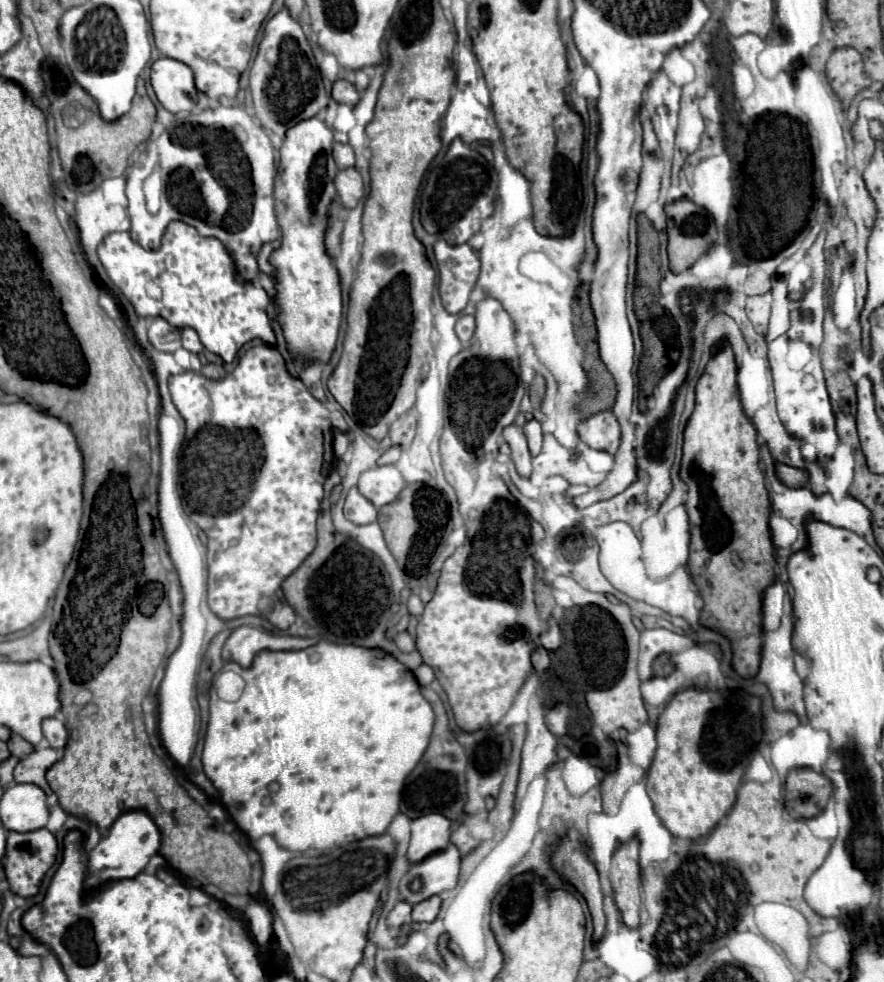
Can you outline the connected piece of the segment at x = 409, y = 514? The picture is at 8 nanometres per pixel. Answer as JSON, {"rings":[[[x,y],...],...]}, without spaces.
{"rings":[[[410,485],[402,491],[396,503],[390,503],[388,507],[378,509],[378,523],[384,531],[384,539],[400,567],[406,563],[408,551],[418,531],[418,521],[414,513],[414,493],[416,491],[418,491],[418,485]]]}

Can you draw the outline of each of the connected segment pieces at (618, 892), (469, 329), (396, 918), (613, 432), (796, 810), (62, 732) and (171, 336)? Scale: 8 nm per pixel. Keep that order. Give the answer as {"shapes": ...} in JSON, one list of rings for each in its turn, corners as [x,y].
{"shapes":[[[[638,841],[624,843],[612,857],[610,883],[614,889],[616,909],[622,913],[622,921],[630,929],[640,927],[640,867],[638,867]]],[[[460,315],[456,321],[456,335],[458,339],[466,345],[470,341],[470,337],[474,335],[474,317],[472,315]]],[[[398,901],[396,907],[388,913],[388,925],[400,927],[402,923],[408,923],[410,921],[410,911],[412,911],[412,905],[408,901]]],[[[580,421],[580,439],[592,449],[616,453],[620,445],[620,425],[618,421]]],[[[792,769],[786,779],[784,805],[794,819],[818,815],[832,795],[828,777],[814,769]]],[[[48,717],[42,721],[42,731],[46,741],[54,747],[54,749],[62,749],[68,741],[68,729],[64,725],[64,721],[60,721],[60,717]]],[[[156,317],[150,327],[148,327],[148,339],[150,343],[158,349],[158,351],[176,351],[178,347],[182,347],[182,341],[180,341],[180,329],[178,327],[172,327],[166,319],[162,317]]]]}

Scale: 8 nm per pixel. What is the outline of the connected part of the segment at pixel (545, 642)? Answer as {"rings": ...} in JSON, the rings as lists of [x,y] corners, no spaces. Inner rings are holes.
{"rings":[[[550,619],[546,633],[540,635],[540,645],[542,645],[546,651],[556,651],[556,649],[560,649],[560,643],[562,643],[562,637],[560,637],[558,623],[556,623],[556,619]]]}

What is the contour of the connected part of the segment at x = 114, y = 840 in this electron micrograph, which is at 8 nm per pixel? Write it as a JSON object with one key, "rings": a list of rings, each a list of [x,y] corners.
{"rings":[[[144,809],[126,811],[112,823],[102,841],[88,853],[86,883],[90,887],[96,887],[96,883],[104,883],[104,879],[136,877],[148,865],[148,859],[154,853],[158,853],[158,849],[160,849],[160,831],[156,823],[150,819],[150,815]]]}

